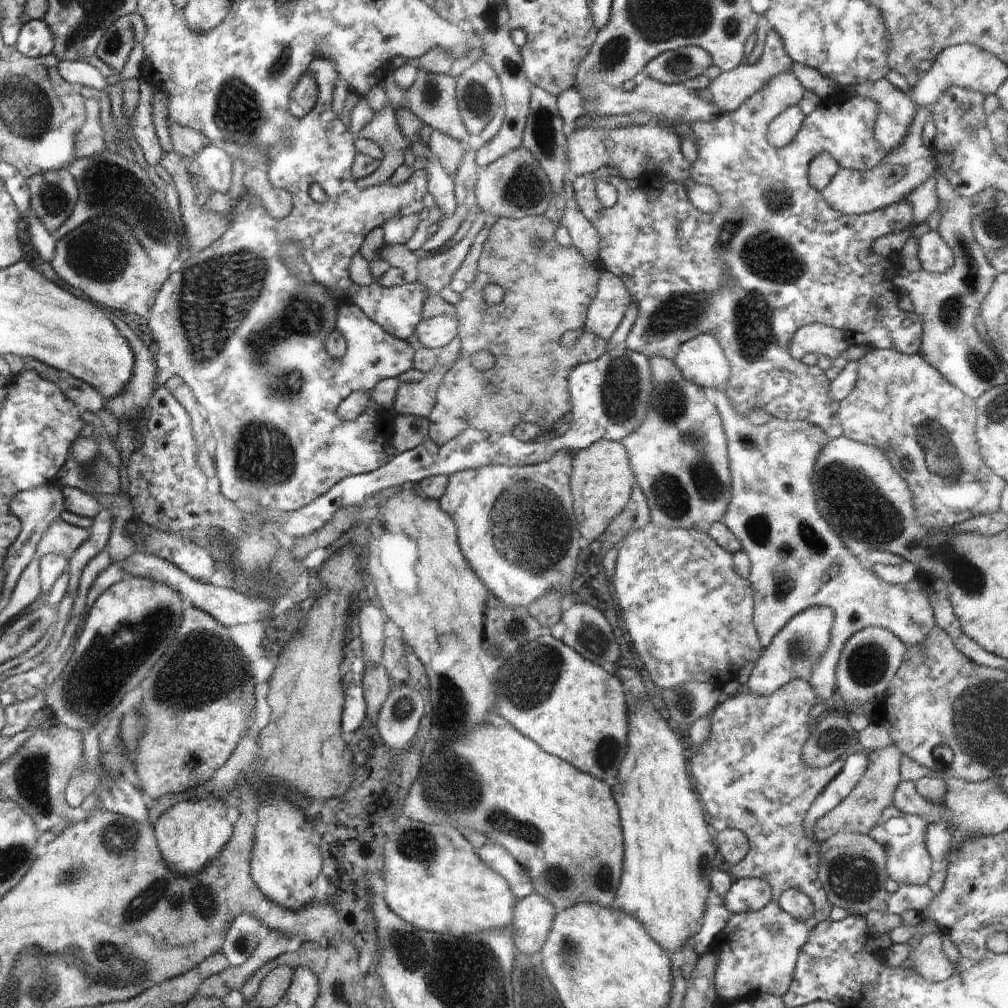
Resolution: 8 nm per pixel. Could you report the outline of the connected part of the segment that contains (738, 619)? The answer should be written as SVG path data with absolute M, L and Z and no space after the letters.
M649 522L638 530L630 531L619 544L617 550L618 555L613 567L615 572L611 578L611 583L614 585L617 604L619 605L620 622L625 623L626 628L624 631L631 638L630 644L640 654L640 658L644 666L646 666L646 670L650 673L650 678L654 684L664 690L686 684L689 680L697 680L712 683L715 687L721 688L724 682L736 678L746 663L754 663L757 658L762 656L764 649L761 647L753 621L754 599L750 581L747 578L742 578L734 570L733 553L729 553L721 546L718 546L708 533L680 527L659 527Z

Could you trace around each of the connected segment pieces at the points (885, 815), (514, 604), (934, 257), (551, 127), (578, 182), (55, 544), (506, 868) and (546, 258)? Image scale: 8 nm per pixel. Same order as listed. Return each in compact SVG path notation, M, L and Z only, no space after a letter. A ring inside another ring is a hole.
M893 804L885 808L876 826L868 835L885 848L889 879L899 884L926 885L936 867L926 848L926 833L930 823L932 822L922 816L900 812Z
M566 447L556 450L549 457L540 457L537 463L527 465L486 465L477 469L466 469L449 476L446 492L439 498L440 508L447 512L457 526L458 542L466 557L470 568L476 573L476 576L486 586L492 595L496 596L506 606L516 610L526 610L529 604L532 604L541 594L550 589L560 589L564 594L569 596L569 588L574 580L576 564L580 549L584 545L583 538L579 531L578 521L574 516L573 494L569 485L571 470L573 467L573 457Z
M930 231L918 238L918 250L922 267L930 273L946 272L952 266L953 254L950 247L936 231Z
M535 87L530 94L530 113L527 117L526 127L523 132L522 147L532 152L540 167L546 172L553 189L554 198L563 195L564 180L570 176L568 172L569 160L566 156L566 137L562 133L563 118L559 114L557 98L548 94L546 90Z
M792 73L776 74L776 76L772 76L758 92L754 92L736 110L729 113L721 113L714 122L707 123L701 120L684 122L684 120L669 118L659 118L653 121L653 124L663 129L670 129L676 132L681 138L690 136L698 144L698 158L690 166L690 180L698 184L708 185L716 190L720 204L718 204L718 210L712 212L712 214L704 214L704 212L700 212L700 210L696 210L692 206L686 194L686 184L670 181L658 182L654 176L646 178L646 173L640 174L639 178L632 179L607 176L606 181L614 186L617 192L617 201L611 207L604 207L598 197L596 197L596 176L594 176L594 173L572 177L572 182L578 208L582 210L582 214L584 214L590 221L590 224L594 226L596 232L598 232L599 259L602 260L602 264L606 266L607 271L613 272L614 276L618 276L622 280L626 286L626 290L632 294L633 301L638 304L638 318L625 340L625 347L628 350L647 357L664 357L673 361L676 354L678 354L678 350L680 350L680 346L682 346L682 342L688 342L690 338L698 336L698 334L710 334L722 346L722 350L730 365L730 378L727 382L725 392L728 394L728 399L731 400L731 404L736 412L746 417L750 411L760 409L765 410L772 418L776 419L788 419L791 421L807 420L810 424L822 428L833 439L843 435L843 428L837 415L839 402L830 398L830 381L826 377L826 372L825 370L820 370L820 367L809 367L801 361L794 360L788 352L788 344L790 344L790 340L798 328L812 323L819 323L820 327L826 326L842 329L847 333L856 332L856 334L866 334L868 336L868 347L870 348L892 349L906 354L919 354L923 335L922 321L916 313L906 312L900 308L898 304L899 293L893 285L895 265L890 262L888 257L880 256L872 248L872 242L877 238L887 234L896 234L896 232L902 232L902 230L908 230L911 227L914 229L916 225L912 224L912 205L907 200L900 200L900 202L891 204L888 208L875 210L866 214L847 214L832 208L821 192L812 188L812 185L809 183L809 164L815 156L823 152L828 152L838 162L840 168L847 168L848 170L864 172L872 170L874 166L878 166L882 162L882 158L887 154L873 133L874 122L876 122L876 116L878 116L878 105L874 100L870 100L870 98L851 97L850 100L838 106L836 104L825 106L821 103L818 108L814 108L810 114L805 115L802 128L788 146L776 148L768 142L767 130L770 122L783 110L791 106L796 106L802 100L804 91L803 86Z
M66 522L54 524L54 528L50 528L50 536L42 540L42 548L38 548L38 554L44 556L46 552L54 552L64 558L70 558L78 550L78 546L90 536L90 533L90 528L70 526Z
M484 844L477 848L478 856L509 884L517 901L525 899L534 892L532 881L521 864L499 844Z
M543 215L520 219L501 217L493 220L478 260L478 274L472 285L459 295L460 299L455 305L455 317L459 323L457 336L460 336L462 348L460 358L444 374L436 392L434 408L427 416L430 421L428 438L436 444L446 444L446 441L452 440L467 428L490 434L508 434L520 421L530 421L542 428L543 432L552 433L563 420L564 414L572 408L568 392L570 372L578 364L598 360L610 349L610 340L604 340L587 331L570 348L560 344L562 332L578 328L585 330L587 310L596 294L601 273L574 245L566 247L556 241L555 232L558 228L558 222L552 222ZM536 240L542 242L540 248L536 246ZM488 284L498 284L504 290L504 298L500 304L488 306L484 302L483 289ZM482 350L486 350L494 358L494 366L485 372L476 370L470 361L472 354ZM488 384L497 387L496 394L486 388Z

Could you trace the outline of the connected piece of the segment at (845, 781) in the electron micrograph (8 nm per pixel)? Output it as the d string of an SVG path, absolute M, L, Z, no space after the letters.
M854 753L846 758L842 770L826 785L826 788L814 800L803 822L805 833L813 836L814 823L829 810L837 807L847 794L860 782L869 765L864 753Z

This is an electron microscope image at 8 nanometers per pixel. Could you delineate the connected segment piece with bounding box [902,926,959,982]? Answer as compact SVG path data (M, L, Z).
M938 930L924 934L916 949L903 962L904 969L916 971L927 981L938 982L950 978L959 958L955 944L946 940L944 932Z

